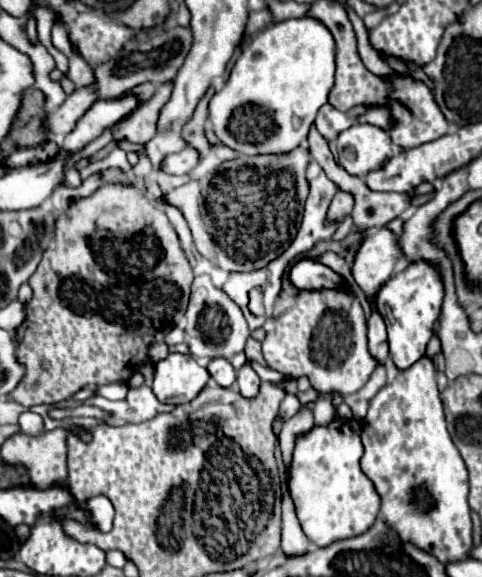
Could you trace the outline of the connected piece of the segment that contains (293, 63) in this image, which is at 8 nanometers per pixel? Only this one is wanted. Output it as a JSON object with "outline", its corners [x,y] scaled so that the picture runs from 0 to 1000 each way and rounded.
{"outline":[[[649,29],[595,33],[537,54],[488,106],[467,151],[434,179],[434,206],[454,244],[500,269],[604,265],[641,234],[658,192],[678,179],[695,144],[695,68],[687,54]]]}

